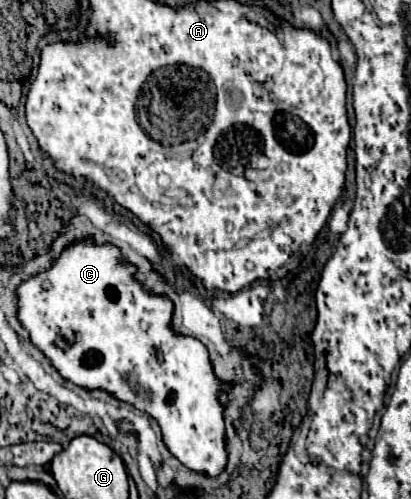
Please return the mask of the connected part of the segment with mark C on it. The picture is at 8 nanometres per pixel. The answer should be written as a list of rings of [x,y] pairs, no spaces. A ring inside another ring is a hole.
[[[74,244],[62,252],[52,270],[38,274],[18,288],[18,318],[22,326],[30,330],[32,342],[52,360],[66,380],[88,390],[106,390],[116,398],[134,404],[138,410],[148,412],[160,424],[168,450],[184,466],[196,472],[206,472],[208,476],[216,476],[226,464],[224,420],[222,408],[216,400],[216,378],[208,362],[208,350],[200,340],[176,336],[168,328],[174,310],[172,302],[164,296],[150,296],[144,292],[142,286],[132,280],[134,270],[134,266],[122,262],[120,250],[112,244]],[[140,388],[144,388],[142,396],[138,394]]]

